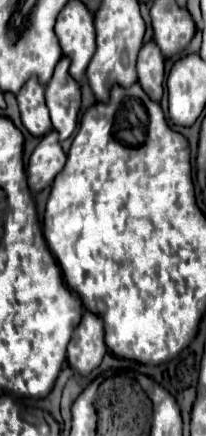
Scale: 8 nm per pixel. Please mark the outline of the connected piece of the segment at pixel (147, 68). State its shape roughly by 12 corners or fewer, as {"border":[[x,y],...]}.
{"border":[[154,41],[138,53],[138,83],[152,97],[164,93],[164,57]]}

